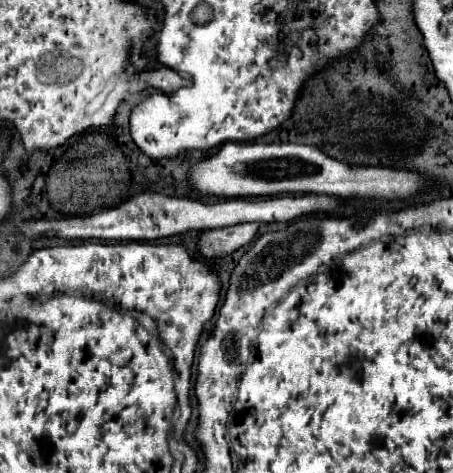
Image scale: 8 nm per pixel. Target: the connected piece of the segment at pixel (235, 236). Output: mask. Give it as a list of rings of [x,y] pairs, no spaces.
[[[246,222],[246,224],[234,224],[228,228],[218,228],[218,230],[206,230],[200,236],[198,250],[204,256],[222,256],[228,252],[238,250],[240,246],[246,246],[260,230],[262,224],[258,222]]]

